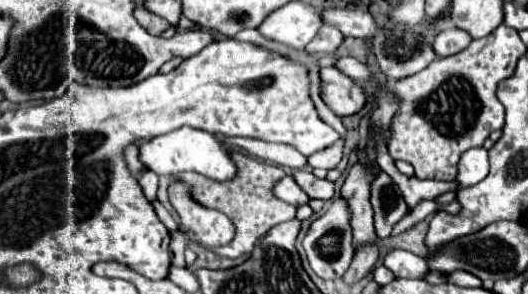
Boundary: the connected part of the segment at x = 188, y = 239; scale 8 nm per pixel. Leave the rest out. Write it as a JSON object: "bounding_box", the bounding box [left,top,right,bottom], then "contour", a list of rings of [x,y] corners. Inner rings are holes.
{"bounding_box":[169,178,235,266],"contour":[[[175,178],[175,180],[169,184],[169,200],[171,200],[171,204],[173,204],[173,208],[175,208],[175,212],[179,214],[179,220],[181,220],[179,228],[171,234],[169,248],[172,264],[187,266],[187,264],[185,264],[185,248],[187,248],[189,244],[199,244],[199,246],[211,250],[211,248],[225,246],[225,244],[229,244],[229,242],[233,240],[233,236],[235,236],[233,222],[231,222],[225,214],[221,214],[221,212],[217,212],[217,210],[211,210],[211,208],[205,208],[205,206],[201,206],[197,200],[193,200],[193,194],[191,194],[189,184],[185,184],[185,182],[181,182],[181,180]]]}

